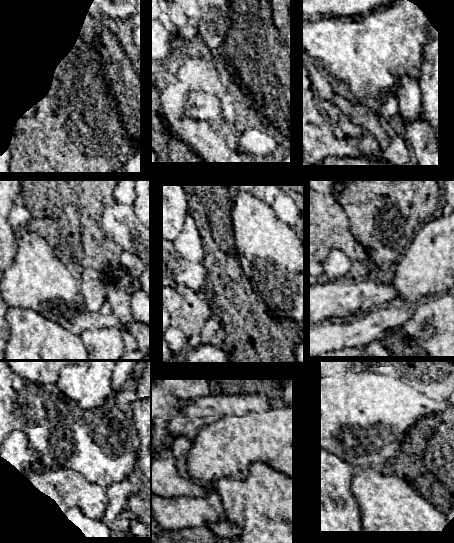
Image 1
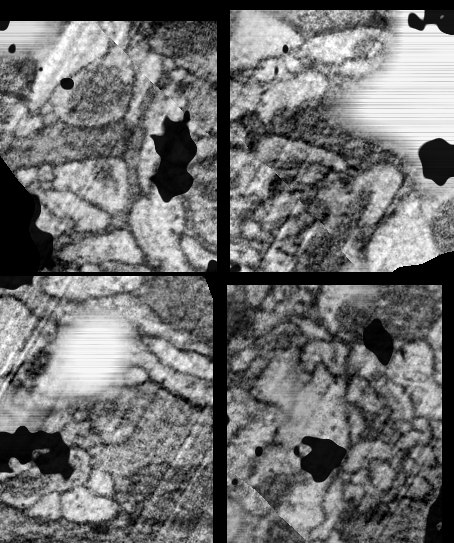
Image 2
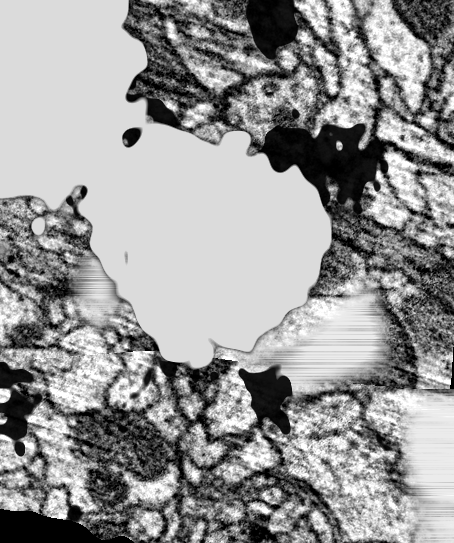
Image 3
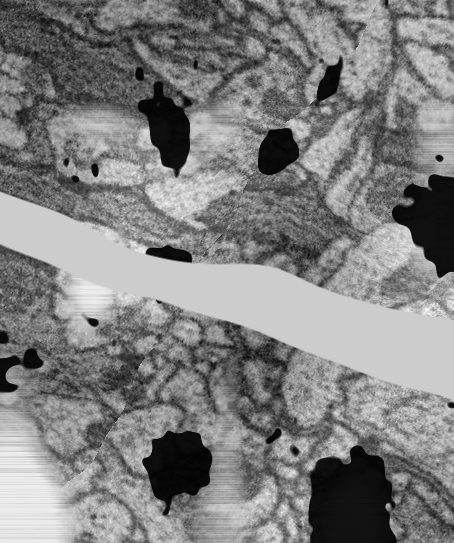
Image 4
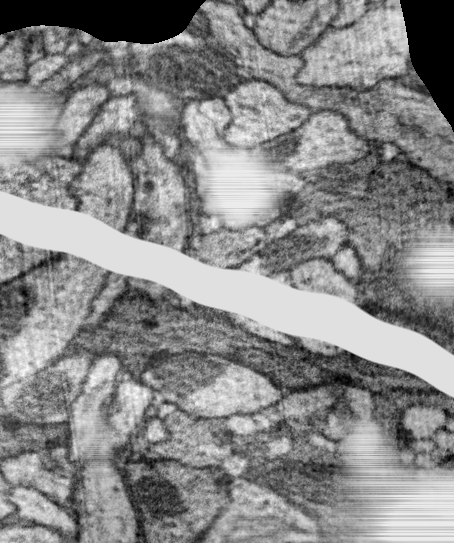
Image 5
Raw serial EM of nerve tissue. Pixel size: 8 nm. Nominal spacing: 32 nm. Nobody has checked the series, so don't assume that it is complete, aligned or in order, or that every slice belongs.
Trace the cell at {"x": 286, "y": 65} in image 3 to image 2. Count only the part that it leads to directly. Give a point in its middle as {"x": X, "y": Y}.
{"x": 250, "y": 230}

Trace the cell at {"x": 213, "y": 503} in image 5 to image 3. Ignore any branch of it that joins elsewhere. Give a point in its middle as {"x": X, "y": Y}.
{"x": 276, "y": 111}

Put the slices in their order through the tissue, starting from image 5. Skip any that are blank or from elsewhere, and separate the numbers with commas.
5, 1, 4, 3, 2

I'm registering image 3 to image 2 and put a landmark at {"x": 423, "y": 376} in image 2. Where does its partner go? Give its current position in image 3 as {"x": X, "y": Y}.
{"x": 131, "y": 375}

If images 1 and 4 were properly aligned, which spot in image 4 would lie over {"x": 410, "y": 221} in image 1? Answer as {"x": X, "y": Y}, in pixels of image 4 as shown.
{"x": 289, "y": 90}

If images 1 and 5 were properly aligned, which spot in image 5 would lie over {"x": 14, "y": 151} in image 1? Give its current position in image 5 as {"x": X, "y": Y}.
{"x": 436, "y": 181}

